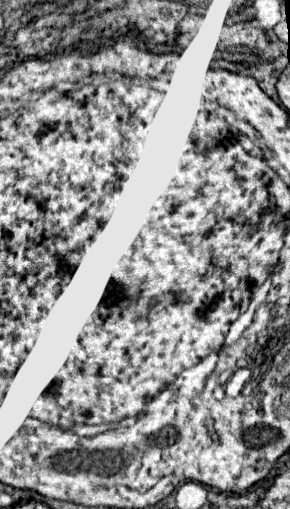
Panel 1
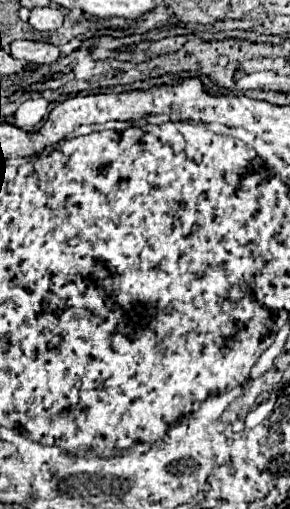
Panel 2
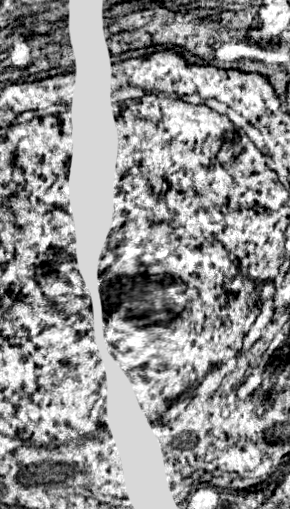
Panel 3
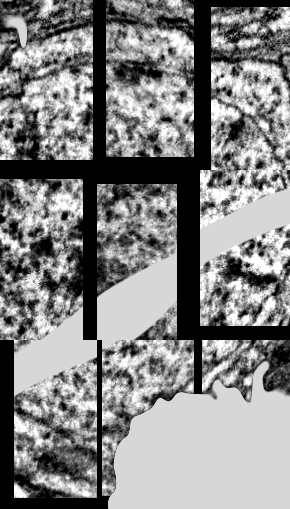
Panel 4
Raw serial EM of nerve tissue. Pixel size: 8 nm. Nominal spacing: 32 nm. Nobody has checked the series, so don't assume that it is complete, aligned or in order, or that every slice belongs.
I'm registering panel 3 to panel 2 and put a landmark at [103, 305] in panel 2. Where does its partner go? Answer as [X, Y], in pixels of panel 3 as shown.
[64, 291]

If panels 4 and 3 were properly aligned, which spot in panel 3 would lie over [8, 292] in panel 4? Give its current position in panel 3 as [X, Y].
[11, 316]

